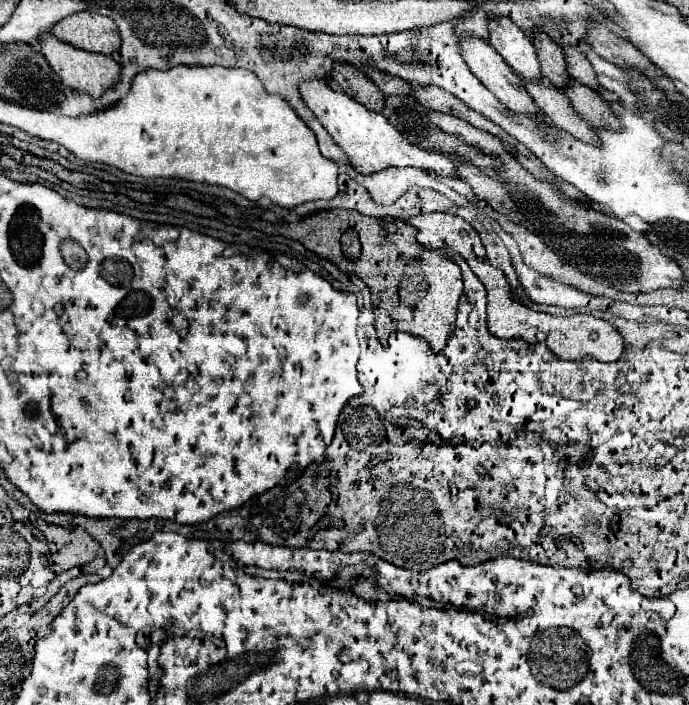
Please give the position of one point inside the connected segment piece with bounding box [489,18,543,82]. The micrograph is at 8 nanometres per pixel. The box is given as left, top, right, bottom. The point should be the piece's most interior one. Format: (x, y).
(516, 49)

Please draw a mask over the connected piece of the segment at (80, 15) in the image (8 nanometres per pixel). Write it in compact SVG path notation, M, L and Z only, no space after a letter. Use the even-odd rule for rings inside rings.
M77 12L57 22L51 34L75 48L111 56L119 50L121 38L117 24L109 16L95 12Z

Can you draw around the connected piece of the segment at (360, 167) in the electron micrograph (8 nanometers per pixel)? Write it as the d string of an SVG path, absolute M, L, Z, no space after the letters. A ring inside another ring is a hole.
M305 80L301 82L299 90L301 90L301 98L305 100L305 104L319 118L319 122L333 136L333 140L343 148L343 152L349 158L349 164L359 174L373 174L389 166L397 166L397 168L411 166L411 168L421 168L421 170L435 170L435 174L443 178L459 178L449 158L409 144L381 114L367 110L359 102L355 102L349 94L333 90L323 80Z

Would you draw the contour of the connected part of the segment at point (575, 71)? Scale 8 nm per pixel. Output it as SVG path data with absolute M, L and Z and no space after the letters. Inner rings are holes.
M571 46L563 48L563 52L565 52L565 60L567 60L567 70L571 72L571 76L573 76L577 82L589 86L589 88L595 90L595 92L603 90L603 86L601 86L599 80L597 80L597 74L593 72L593 68L591 68L591 64L589 64L589 60L585 58L583 52L579 52L577 48L571 48Z

